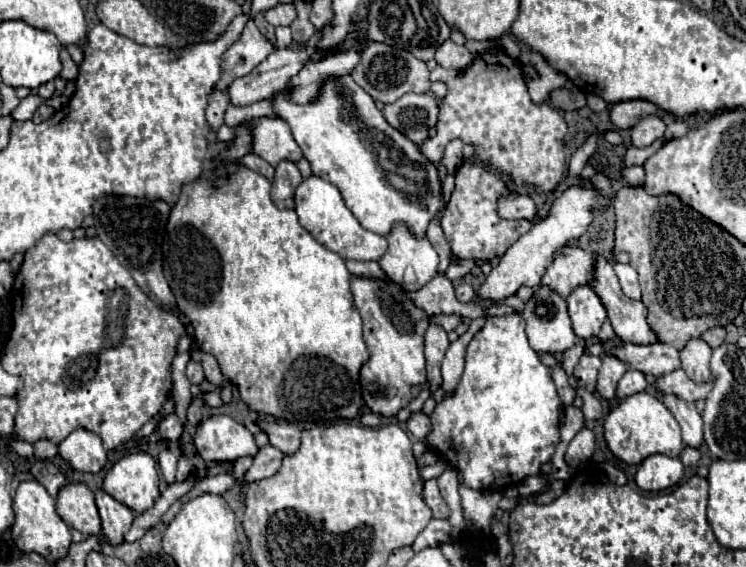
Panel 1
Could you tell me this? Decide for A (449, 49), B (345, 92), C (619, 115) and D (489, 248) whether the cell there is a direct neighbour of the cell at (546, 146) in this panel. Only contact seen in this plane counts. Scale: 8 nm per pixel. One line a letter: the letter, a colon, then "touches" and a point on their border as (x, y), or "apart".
A: touches (459, 68)
B: touches (426, 157)
C: apart
D: touches (491, 168)

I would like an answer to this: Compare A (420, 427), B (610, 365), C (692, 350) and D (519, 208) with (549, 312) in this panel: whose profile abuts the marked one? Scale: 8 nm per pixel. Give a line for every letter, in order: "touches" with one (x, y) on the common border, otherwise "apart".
A: apart
B: apart
C: apart
D: apart

